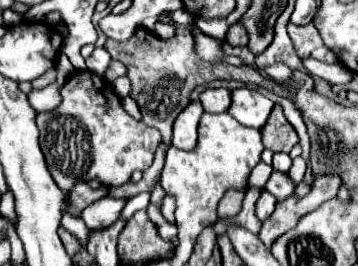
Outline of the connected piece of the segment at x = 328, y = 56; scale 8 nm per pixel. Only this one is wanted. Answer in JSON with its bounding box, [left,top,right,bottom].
[287,24,337,64]

